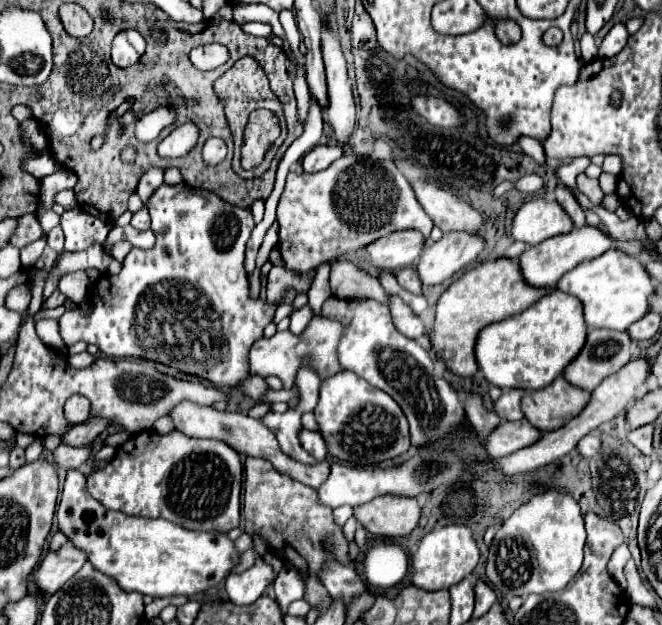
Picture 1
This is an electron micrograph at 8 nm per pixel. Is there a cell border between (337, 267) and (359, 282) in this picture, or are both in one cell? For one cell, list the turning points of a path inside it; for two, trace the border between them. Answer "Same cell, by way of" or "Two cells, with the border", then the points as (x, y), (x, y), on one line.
Same cell, by way of (349, 274)

